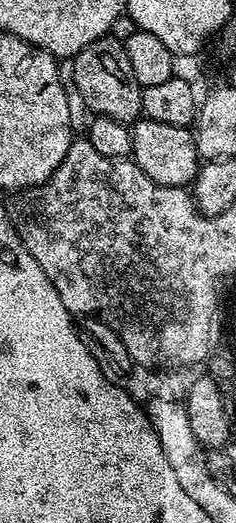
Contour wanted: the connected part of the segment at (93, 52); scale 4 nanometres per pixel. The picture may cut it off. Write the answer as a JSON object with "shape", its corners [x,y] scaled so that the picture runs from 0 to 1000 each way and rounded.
{"shape":[[[470,69],[398,76],[398,84],[364,84],[364,92],[331,98],[301,113],[305,157],[394,220],[462,226],[530,237],[559,237],[597,224],[602,191],[593,176],[602,166],[576,159],[551,138],[551,119],[534,115],[521,86]]]}

